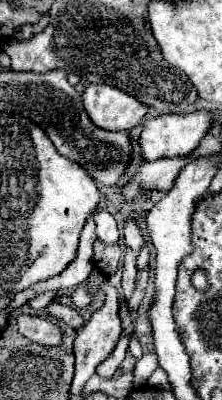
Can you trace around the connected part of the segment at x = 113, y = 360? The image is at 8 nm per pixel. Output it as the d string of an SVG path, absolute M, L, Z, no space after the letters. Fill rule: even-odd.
M123 334L123 336L119 338L113 354L111 354L105 362L101 362L101 364L97 366L97 374L99 374L99 376L103 376L103 378L113 378L115 370L119 368L119 364L123 362L123 358L125 358L125 354L127 354L127 344L129 344L129 336Z

